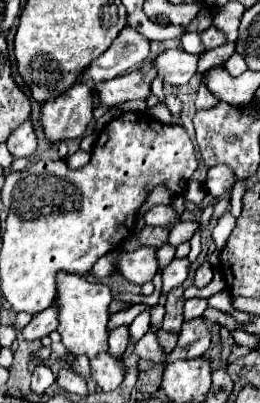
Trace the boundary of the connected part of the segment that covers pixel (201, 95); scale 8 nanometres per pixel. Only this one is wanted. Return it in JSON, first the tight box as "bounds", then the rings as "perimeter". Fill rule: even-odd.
{"bounds":[196,86,216,110],"perimeter":[[[200,86],[198,96],[196,96],[196,108],[198,110],[208,110],[212,106],[216,106],[216,98],[212,98],[212,94],[208,94],[208,90],[204,90],[204,86]]]}

